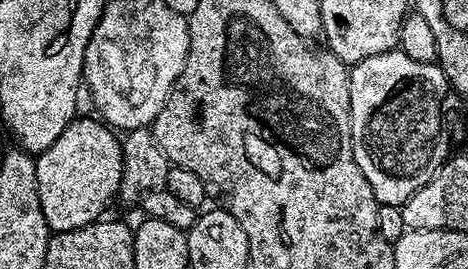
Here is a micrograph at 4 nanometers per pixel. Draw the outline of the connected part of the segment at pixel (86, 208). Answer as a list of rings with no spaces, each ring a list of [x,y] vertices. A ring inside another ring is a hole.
[[[74,117],[67,125],[67,129],[63,129],[63,133],[55,137],[55,145],[51,145],[36,156],[39,205],[43,209],[43,217],[47,221],[50,232],[53,233],[79,229],[89,223],[98,222],[108,212],[105,210],[108,209],[109,202],[118,198],[121,189],[123,173],[121,139],[115,134],[114,128],[106,125],[100,118],[81,118]]]

